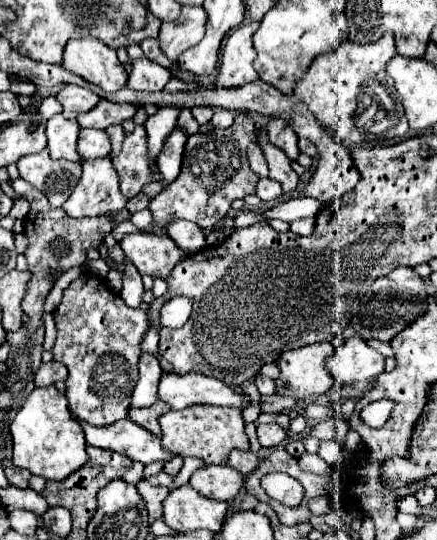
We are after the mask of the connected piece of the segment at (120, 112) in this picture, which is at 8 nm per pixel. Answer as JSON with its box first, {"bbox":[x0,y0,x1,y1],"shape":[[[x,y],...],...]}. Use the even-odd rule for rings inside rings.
{"bbox":[77,99,141,131],"shape":[[[101,99],[91,113],[83,113],[83,117],[77,117],[81,127],[93,127],[105,131],[111,125],[119,125],[127,119],[133,119],[141,105],[139,103],[111,103],[107,99]]]}

